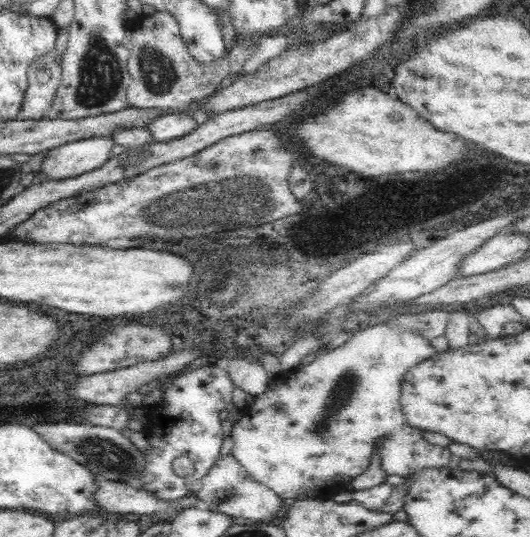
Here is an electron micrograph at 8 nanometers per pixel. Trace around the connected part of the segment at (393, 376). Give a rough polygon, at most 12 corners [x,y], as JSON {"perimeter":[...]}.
{"perimeter":[[380,320],[270,379],[232,455],[288,503],[331,499],[380,459],[452,452],[411,426],[431,340]]}

